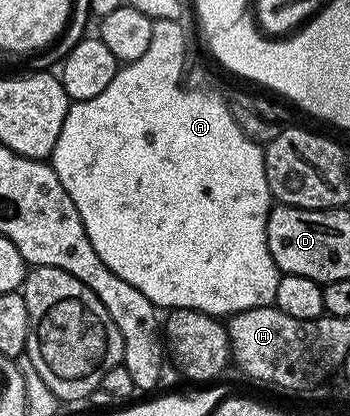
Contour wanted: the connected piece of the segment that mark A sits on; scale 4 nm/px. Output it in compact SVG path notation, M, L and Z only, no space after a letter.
M178 19L155 20L146 53L142 53L138 61L130 61L119 68L118 75L122 82L106 85L106 89L102 89L98 97L77 99L69 106L66 121L62 121L62 133L58 133L58 145L54 145L50 162L58 173L58 181L62 181L66 193L70 193L70 201L74 201L82 217L84 228L90 237L90 245L94 245L94 253L98 253L98 257L102 257L107 267L118 277L122 277L122 281L134 285L138 293L146 293L146 297L150 297L150 301L158 309L181 307L215 317L231 317L243 311L275 304L282 272L276 268L274 257L270 257L270 245L266 241L268 212L272 210L274 200L270 185L266 181L264 147L251 140L239 127L238 121L231 113L229 100L223 94L216 99L212 99L212 95L184 95L184 91L176 87L180 51L185 51L190 46L184 25Z

